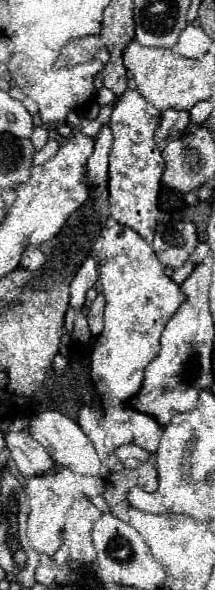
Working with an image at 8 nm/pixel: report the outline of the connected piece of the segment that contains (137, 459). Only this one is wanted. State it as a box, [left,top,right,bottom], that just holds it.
[115,445,149,467]

